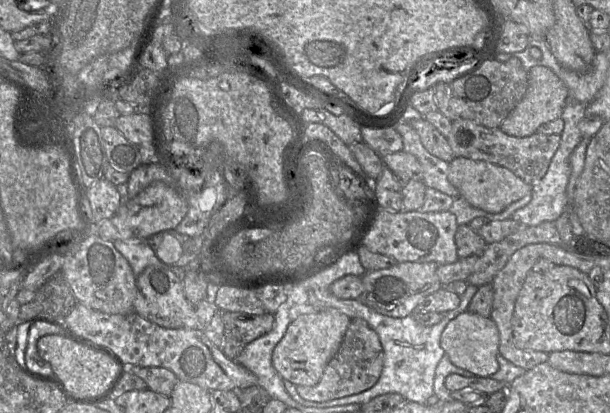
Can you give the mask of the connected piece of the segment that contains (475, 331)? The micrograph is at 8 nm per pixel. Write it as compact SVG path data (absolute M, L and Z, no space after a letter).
M469 310L452 319L440 336L440 345L450 361L457 367L478 377L491 377L499 369L499 331L490 317Z

